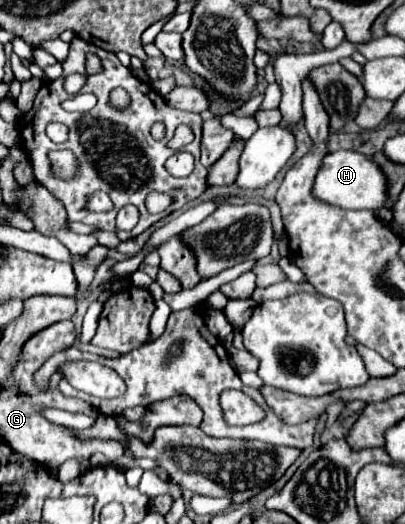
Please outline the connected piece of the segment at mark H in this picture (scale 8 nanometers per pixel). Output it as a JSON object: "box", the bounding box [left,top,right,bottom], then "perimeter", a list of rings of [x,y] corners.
{"box":[315,150,389,210],"perimeter":[[[337,150],[323,158],[323,166],[315,178],[315,196],[345,210],[381,210],[389,198],[389,186],[383,170],[371,158],[353,150]]]}

